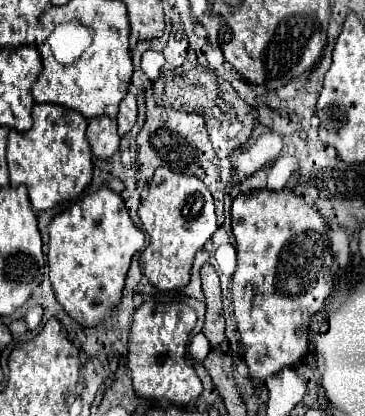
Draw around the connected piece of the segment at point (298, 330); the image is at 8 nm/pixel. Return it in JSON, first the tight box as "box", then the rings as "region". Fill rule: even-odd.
{"box":[231,190,333,388],"region":[[[257,190],[255,194],[239,194],[231,206],[233,234],[237,248],[237,270],[233,274],[233,316],[241,344],[245,346],[245,364],[249,366],[249,378],[259,388],[273,374],[285,368],[297,366],[309,348],[309,324],[311,316],[317,314],[333,288],[329,274],[331,250],[327,226],[321,214],[293,192],[269,192]]]}

